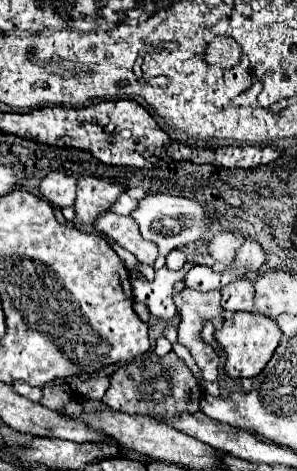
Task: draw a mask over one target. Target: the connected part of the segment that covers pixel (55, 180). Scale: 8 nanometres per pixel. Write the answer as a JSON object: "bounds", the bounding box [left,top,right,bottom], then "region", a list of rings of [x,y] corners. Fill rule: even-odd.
{"bounds":[40,172,76,208],"region":[[[50,172],[40,184],[40,192],[60,208],[66,208],[76,200],[76,180],[64,172]]]}

